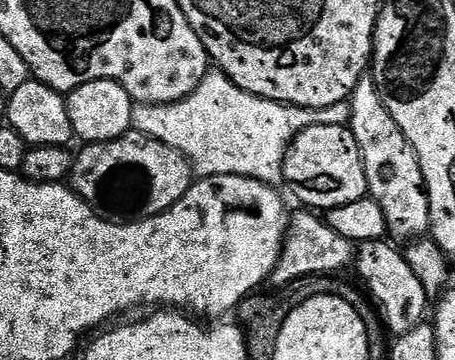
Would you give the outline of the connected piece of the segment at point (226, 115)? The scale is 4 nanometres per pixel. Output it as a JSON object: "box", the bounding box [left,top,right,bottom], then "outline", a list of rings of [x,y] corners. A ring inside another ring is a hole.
{"box":[132,68,349,187],"outline":[[[214,68],[200,80],[196,92],[184,100],[159,106],[135,105],[132,126],[137,133],[147,134],[183,154],[198,178],[231,174],[277,187],[283,181],[282,165],[288,148],[302,132],[313,126],[344,126],[349,120],[349,101],[319,110],[286,106],[244,92],[244,88],[232,84],[227,74]]]}

